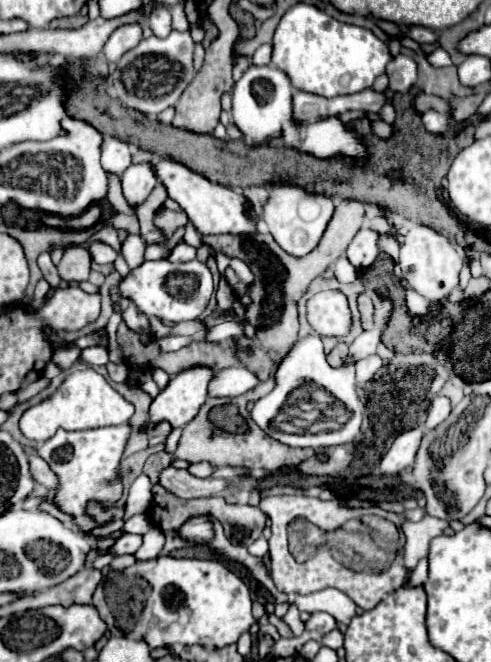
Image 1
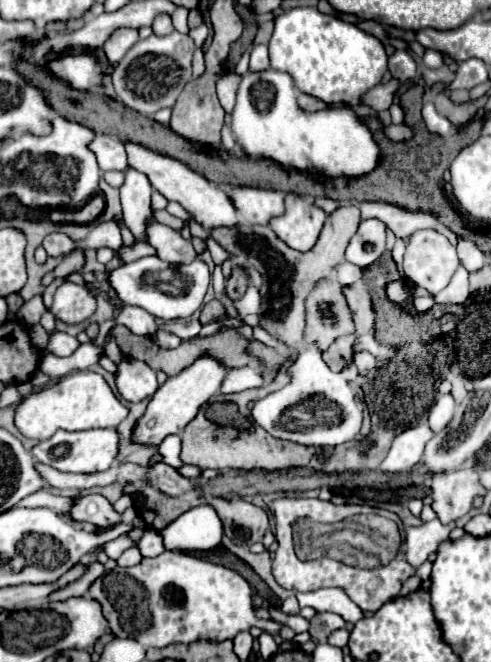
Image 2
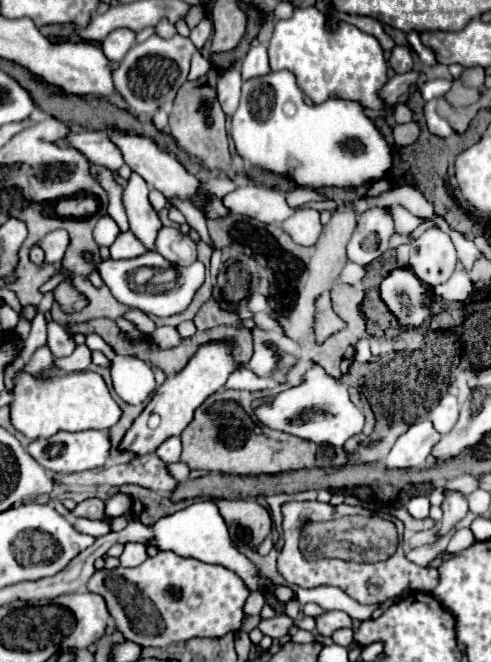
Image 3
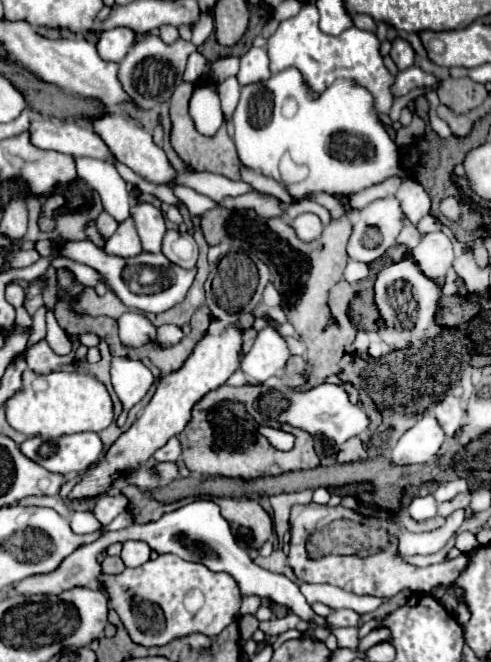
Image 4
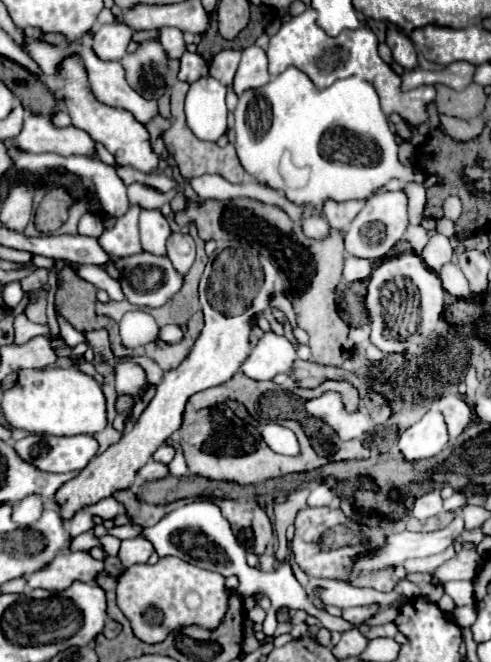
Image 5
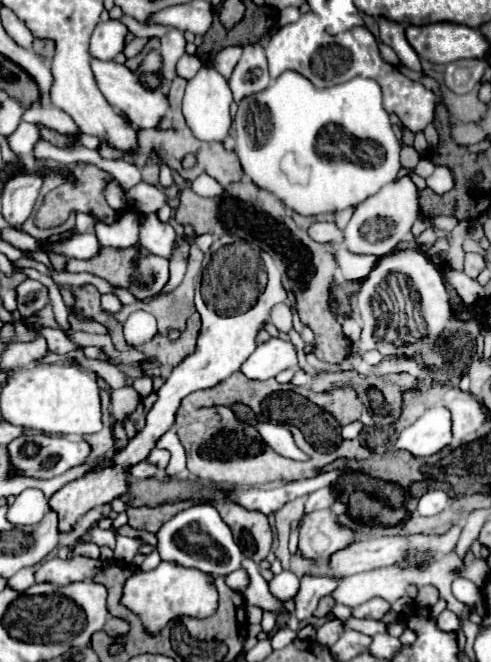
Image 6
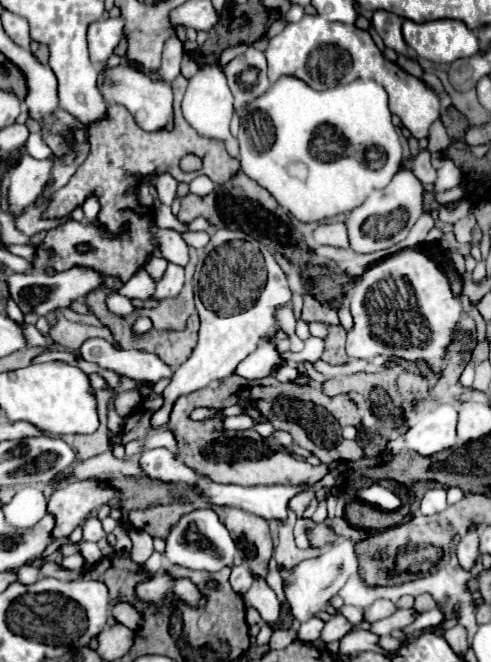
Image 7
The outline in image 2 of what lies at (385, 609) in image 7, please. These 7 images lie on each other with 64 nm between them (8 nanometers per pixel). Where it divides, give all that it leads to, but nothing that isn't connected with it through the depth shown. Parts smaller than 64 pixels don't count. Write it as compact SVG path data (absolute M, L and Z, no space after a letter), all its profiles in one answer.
M318 612L310 620L308 634L312 636L312 640L316 640L316 642L322 644L336 628L344 628L344 620L340 620L340 616L332 614L332 612Z

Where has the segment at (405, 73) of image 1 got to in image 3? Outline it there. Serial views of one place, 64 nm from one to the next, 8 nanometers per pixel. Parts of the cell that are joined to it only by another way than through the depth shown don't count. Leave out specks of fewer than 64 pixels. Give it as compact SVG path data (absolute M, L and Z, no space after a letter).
M396 46L392 50L392 56L390 56L390 66L396 74L404 74L404 72L410 72L412 70L412 52L410 48L406 46Z

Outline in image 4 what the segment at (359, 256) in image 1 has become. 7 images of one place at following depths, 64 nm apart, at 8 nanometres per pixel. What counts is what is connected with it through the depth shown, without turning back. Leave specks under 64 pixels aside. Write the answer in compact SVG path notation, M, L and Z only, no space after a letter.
M392 196L374 200L354 218L354 230L348 240L348 256L356 262L370 264L380 258L402 230L402 208Z

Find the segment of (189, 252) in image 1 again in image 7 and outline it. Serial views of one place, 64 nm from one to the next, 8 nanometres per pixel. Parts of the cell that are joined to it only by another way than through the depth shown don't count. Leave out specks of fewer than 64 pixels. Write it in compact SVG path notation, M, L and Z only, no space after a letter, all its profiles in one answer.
M168 264L168 270L164 274L164 278L158 282L152 298L160 300L160 298L174 298L180 294L184 284L184 268L178 264Z

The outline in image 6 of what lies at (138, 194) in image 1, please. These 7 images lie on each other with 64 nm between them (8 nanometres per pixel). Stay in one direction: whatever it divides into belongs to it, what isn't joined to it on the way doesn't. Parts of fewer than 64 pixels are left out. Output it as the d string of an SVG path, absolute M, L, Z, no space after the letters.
M142 214L140 216L140 244L150 254L172 258L176 232L170 226L170 222L160 222L156 214Z

